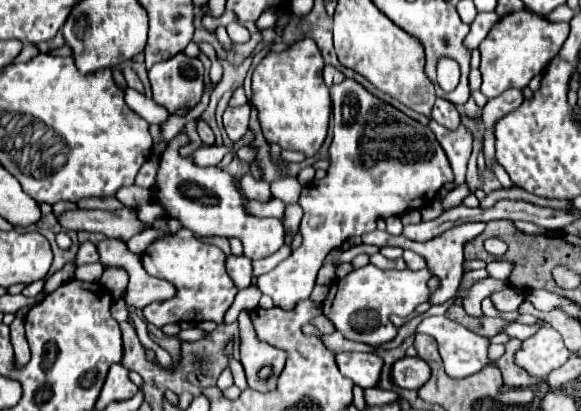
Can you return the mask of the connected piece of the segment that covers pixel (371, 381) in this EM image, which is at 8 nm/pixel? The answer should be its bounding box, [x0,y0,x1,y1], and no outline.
[335,352,383,388]

